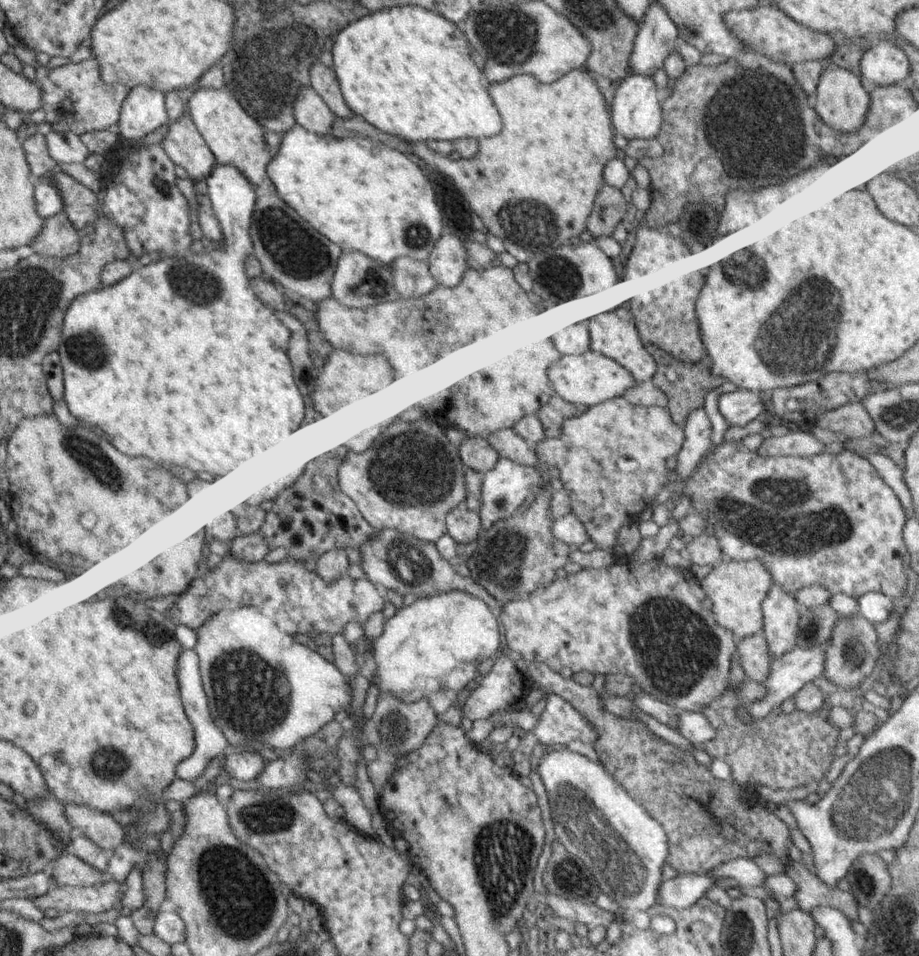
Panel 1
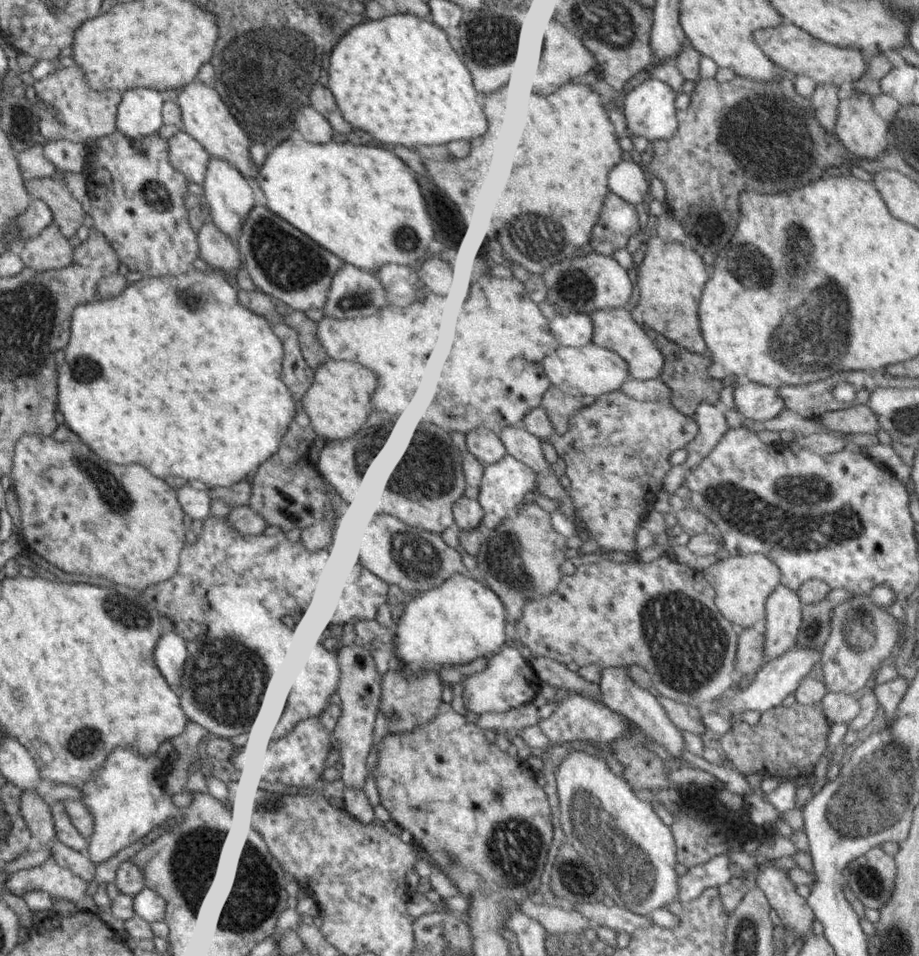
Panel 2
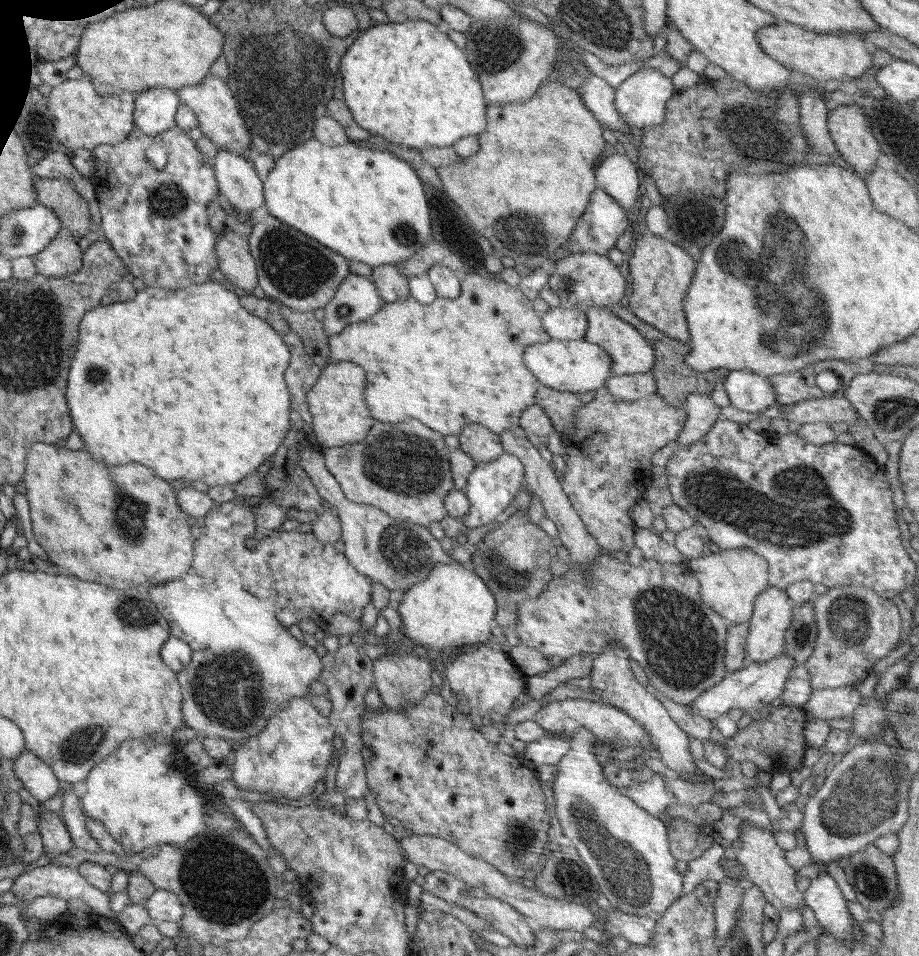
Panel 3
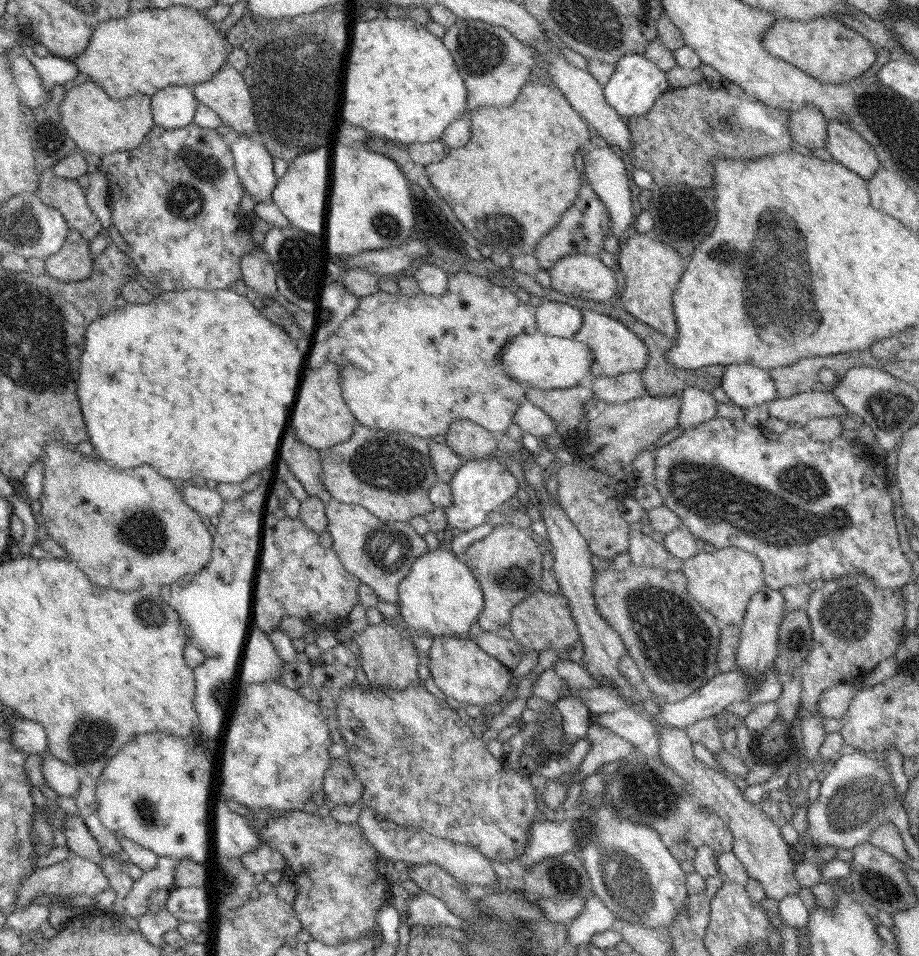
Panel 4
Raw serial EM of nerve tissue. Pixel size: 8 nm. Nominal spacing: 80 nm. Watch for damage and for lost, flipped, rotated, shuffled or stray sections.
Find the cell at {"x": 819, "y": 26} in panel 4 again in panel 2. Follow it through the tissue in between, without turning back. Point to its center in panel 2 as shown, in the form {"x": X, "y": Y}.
{"x": 796, "y": 52}

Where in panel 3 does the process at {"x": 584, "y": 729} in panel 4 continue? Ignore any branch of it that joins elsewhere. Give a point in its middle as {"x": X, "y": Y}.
{"x": 629, "y": 851}

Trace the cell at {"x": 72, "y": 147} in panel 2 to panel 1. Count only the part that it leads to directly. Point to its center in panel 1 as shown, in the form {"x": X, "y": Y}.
{"x": 65, "y": 147}

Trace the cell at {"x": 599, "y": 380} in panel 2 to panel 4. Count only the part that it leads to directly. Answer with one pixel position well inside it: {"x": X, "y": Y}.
{"x": 541, "y": 362}

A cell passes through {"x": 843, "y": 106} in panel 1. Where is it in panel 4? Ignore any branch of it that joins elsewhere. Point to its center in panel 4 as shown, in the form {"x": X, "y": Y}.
{"x": 846, "y": 145}

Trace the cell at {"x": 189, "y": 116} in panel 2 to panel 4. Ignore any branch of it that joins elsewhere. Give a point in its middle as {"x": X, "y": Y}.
{"x": 227, "y": 94}

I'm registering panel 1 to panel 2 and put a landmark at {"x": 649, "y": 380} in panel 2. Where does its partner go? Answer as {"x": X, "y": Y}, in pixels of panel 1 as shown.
{"x": 643, "y": 383}

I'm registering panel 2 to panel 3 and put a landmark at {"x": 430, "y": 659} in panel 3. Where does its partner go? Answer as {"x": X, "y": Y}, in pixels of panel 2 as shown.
{"x": 441, "y": 663}

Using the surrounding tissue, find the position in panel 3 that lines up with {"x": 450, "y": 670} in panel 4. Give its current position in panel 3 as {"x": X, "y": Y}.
{"x": 463, "y": 672}

